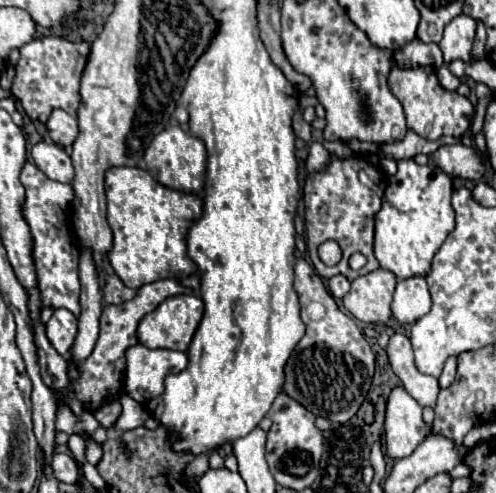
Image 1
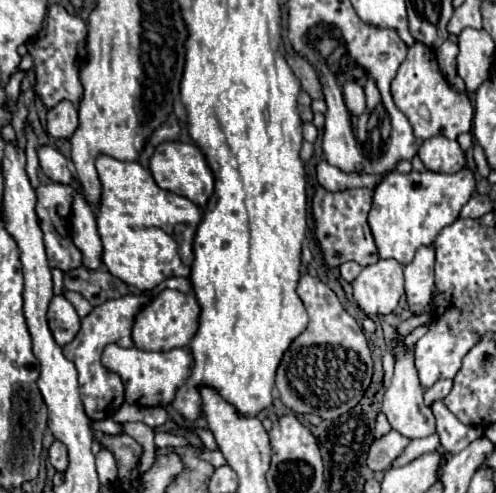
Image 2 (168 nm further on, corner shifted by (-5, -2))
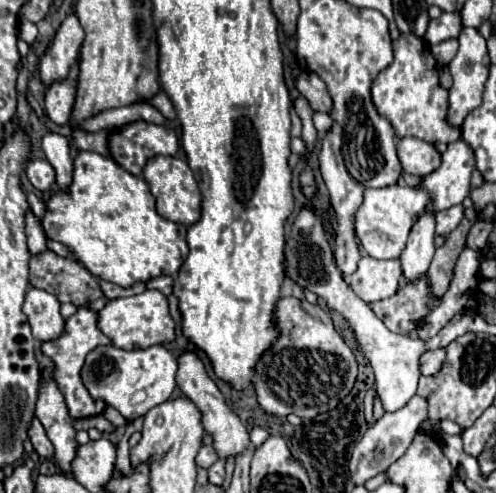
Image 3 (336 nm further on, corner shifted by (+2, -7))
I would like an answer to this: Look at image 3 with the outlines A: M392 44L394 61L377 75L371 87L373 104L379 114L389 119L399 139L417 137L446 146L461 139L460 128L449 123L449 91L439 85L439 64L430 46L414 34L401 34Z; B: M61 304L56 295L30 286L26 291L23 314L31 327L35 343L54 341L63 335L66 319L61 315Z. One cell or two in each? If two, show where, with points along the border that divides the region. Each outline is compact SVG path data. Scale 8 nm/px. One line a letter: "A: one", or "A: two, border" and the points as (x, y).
A: one
B: one

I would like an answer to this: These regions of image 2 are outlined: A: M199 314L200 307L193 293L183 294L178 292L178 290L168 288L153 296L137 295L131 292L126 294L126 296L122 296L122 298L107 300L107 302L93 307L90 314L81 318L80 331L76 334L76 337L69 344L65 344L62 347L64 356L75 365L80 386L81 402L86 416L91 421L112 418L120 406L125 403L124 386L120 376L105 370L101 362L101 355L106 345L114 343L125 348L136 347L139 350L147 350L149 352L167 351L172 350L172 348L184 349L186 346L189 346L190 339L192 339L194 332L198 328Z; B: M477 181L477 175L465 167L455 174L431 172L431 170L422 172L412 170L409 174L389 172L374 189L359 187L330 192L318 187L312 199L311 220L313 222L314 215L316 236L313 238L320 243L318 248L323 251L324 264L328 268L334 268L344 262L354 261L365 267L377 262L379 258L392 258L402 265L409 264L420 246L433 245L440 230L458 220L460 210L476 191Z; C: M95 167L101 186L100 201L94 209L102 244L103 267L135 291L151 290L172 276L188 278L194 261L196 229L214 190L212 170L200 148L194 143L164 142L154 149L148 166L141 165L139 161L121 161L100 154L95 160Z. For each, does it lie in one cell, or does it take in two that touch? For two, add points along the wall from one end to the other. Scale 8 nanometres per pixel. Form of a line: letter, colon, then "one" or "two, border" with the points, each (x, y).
A: two, border (152, 296), (133, 317), (130, 330), (133, 346)
B: two, border (373, 189), (366, 219), (379, 257)
C: two, border (148, 166), (153, 179), (161, 187), (187, 197), (202, 211)

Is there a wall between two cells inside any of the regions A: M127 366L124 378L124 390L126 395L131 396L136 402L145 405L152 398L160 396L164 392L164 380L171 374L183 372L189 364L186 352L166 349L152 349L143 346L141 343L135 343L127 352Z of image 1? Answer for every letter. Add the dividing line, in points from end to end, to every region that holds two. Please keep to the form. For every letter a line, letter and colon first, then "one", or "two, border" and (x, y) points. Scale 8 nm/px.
A: one

